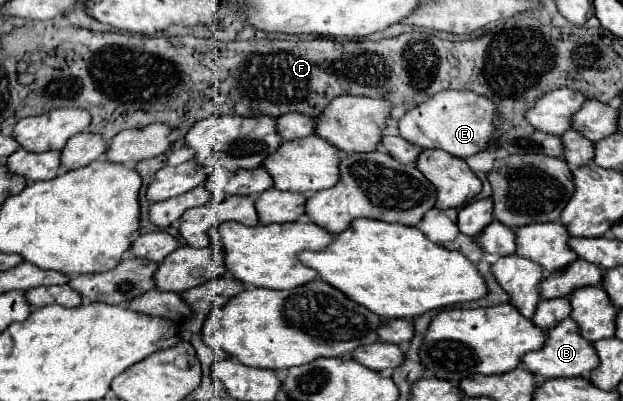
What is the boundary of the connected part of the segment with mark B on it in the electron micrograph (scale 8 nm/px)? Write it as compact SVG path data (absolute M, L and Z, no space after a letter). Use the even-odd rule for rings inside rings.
M568 317L562 323L558 323L554 329L548 331L548 341L540 351L526 353L522 357L522 363L528 371L532 371L536 377L542 379L554 379L554 377L580 377L588 375L598 367L598 355L592 347L592 343L586 343L582 335L578 335L578 325Z

